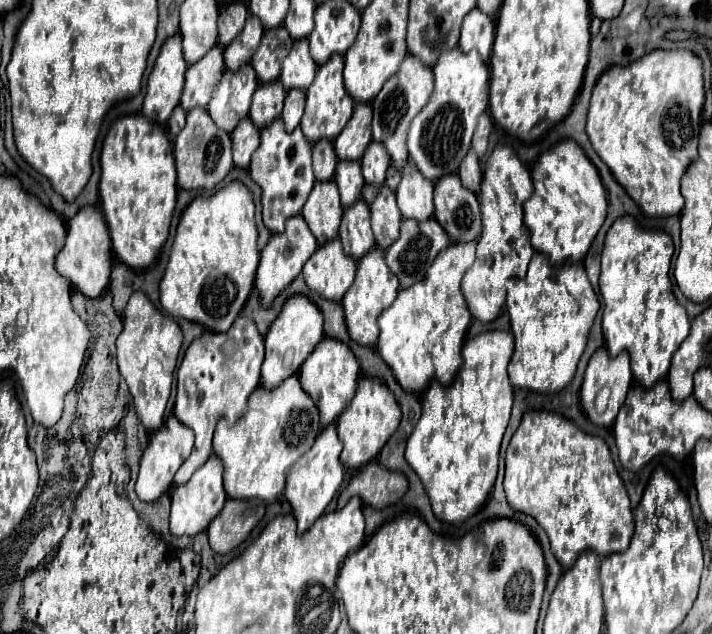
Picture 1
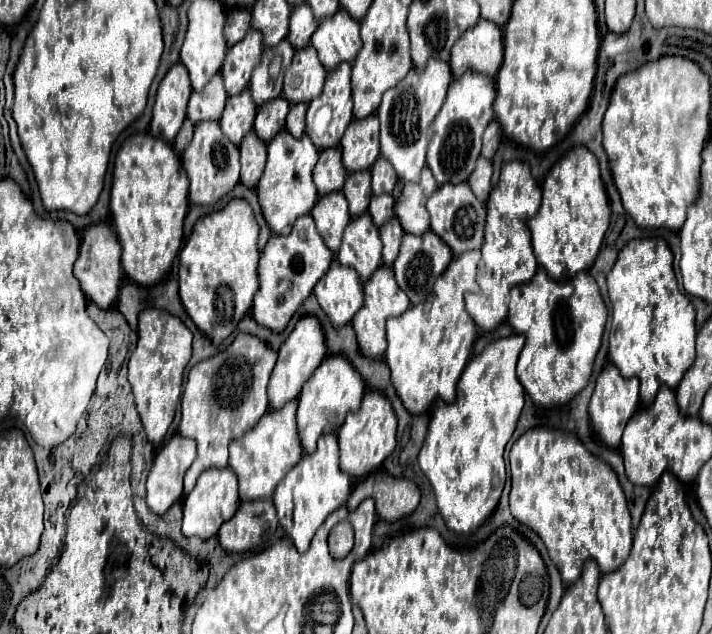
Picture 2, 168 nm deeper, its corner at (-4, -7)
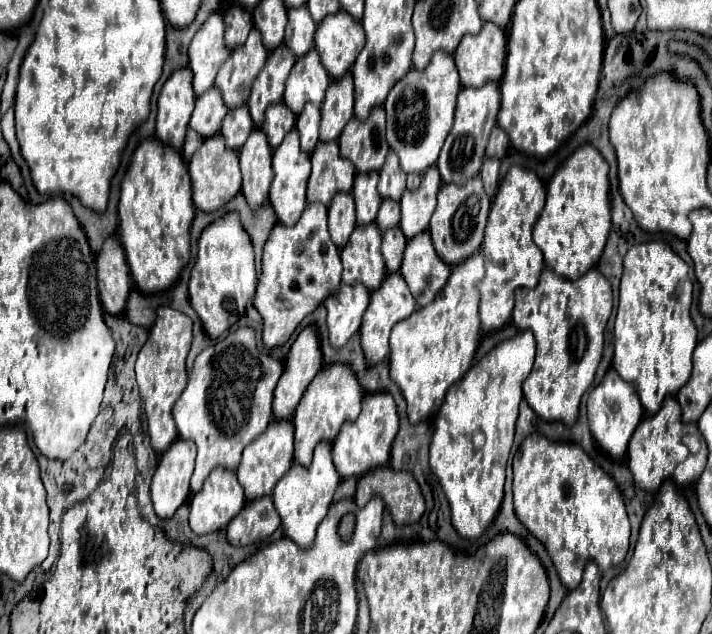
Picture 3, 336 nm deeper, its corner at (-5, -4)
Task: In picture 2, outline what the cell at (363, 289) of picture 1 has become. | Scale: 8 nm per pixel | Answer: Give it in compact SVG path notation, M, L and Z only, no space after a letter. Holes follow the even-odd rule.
M386 265L378 267L378 271L372 275L372 279L364 285L364 293L366 293L364 307L354 315L352 325L354 325L356 335L358 335L360 353L364 357L378 359L386 351L386 319L390 319L394 315L402 315L410 307L410 299L406 297L406 293L394 281L392 267L386 267Z

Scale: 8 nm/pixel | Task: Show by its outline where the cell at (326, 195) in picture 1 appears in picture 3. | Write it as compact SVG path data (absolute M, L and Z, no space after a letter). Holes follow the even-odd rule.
M349 192L335 194L329 204L329 236L337 246L345 246L355 224L355 204Z

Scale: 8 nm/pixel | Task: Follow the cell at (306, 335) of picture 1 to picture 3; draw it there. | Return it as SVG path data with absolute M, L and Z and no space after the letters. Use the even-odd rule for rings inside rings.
M305 326L297 334L285 358L285 368L275 388L275 398L273 398L275 418L293 416L307 384L315 378L315 374L321 368L323 368L323 356L321 356L317 332L313 326Z

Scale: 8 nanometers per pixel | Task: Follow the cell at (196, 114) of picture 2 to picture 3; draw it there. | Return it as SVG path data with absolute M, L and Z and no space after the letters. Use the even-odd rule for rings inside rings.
M213 86L213 88L207 90L207 94L197 98L189 126L193 130L197 130L203 138L207 138L207 136L211 136L211 134L221 130L221 122L223 122L227 110L229 108L225 106L223 96Z

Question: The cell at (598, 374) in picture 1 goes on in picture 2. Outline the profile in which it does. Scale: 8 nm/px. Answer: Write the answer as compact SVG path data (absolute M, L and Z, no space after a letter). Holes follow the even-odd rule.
M608 363L602 373L598 375L598 381L596 381L596 389L592 393L592 399L590 399L590 405L588 405L588 413L590 413L590 421L592 421L592 429L594 433L600 437L600 441L612 449L618 449L620 447L620 437L622 437L622 431L626 427L626 423L630 421L630 417L638 411L640 407L640 395L638 395L638 377L634 379L624 379L620 375L618 369L614 369L612 363Z

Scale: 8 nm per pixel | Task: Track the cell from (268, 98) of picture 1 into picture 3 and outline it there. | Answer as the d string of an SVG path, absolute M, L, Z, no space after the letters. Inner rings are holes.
M277 102L267 108L261 130L267 134L269 144L275 148L285 138L285 134L293 130L293 126L295 126L295 114L283 102Z

